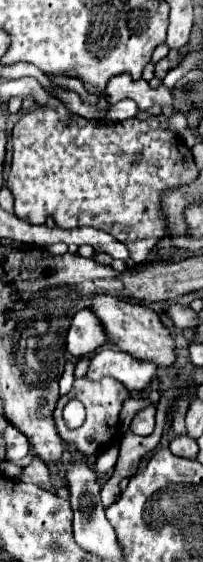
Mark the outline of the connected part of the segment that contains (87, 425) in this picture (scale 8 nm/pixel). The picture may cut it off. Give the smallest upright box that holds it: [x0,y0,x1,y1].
[54,377,130,455]

